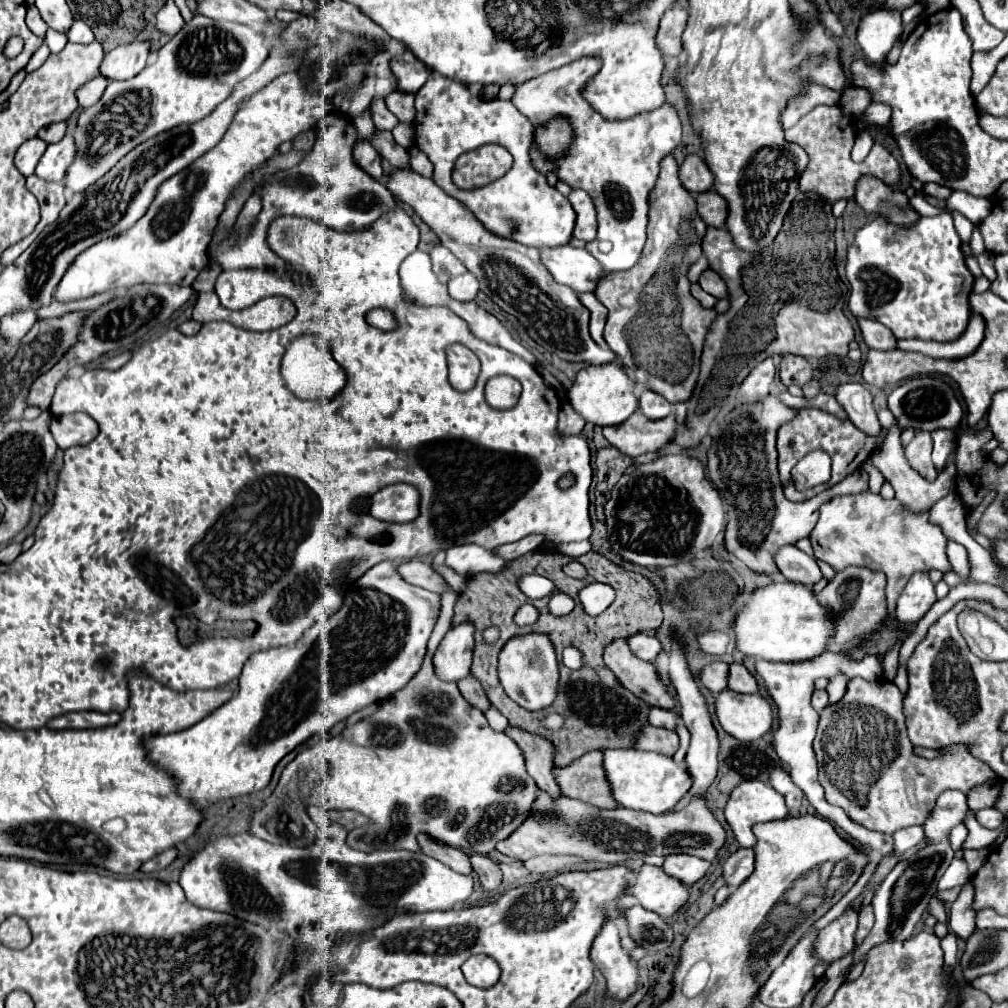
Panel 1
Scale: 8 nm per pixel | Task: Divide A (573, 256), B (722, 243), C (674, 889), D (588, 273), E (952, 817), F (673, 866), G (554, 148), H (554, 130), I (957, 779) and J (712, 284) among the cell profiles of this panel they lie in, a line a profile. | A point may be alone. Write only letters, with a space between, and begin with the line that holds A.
A D
B
C
E
F
G H
I
J

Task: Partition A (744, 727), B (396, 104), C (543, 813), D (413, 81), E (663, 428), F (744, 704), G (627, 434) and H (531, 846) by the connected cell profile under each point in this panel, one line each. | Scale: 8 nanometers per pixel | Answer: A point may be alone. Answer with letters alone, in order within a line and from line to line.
A F
B
C H
D
E G

